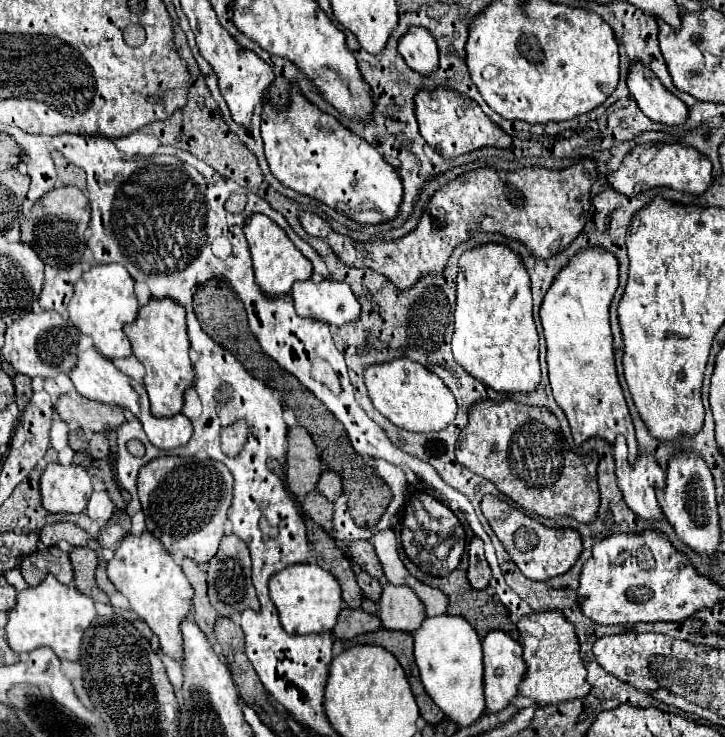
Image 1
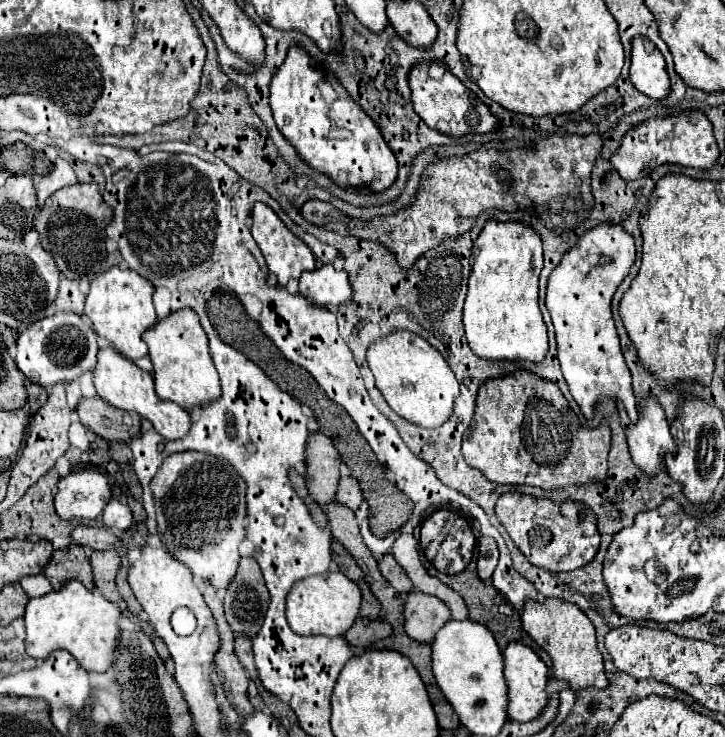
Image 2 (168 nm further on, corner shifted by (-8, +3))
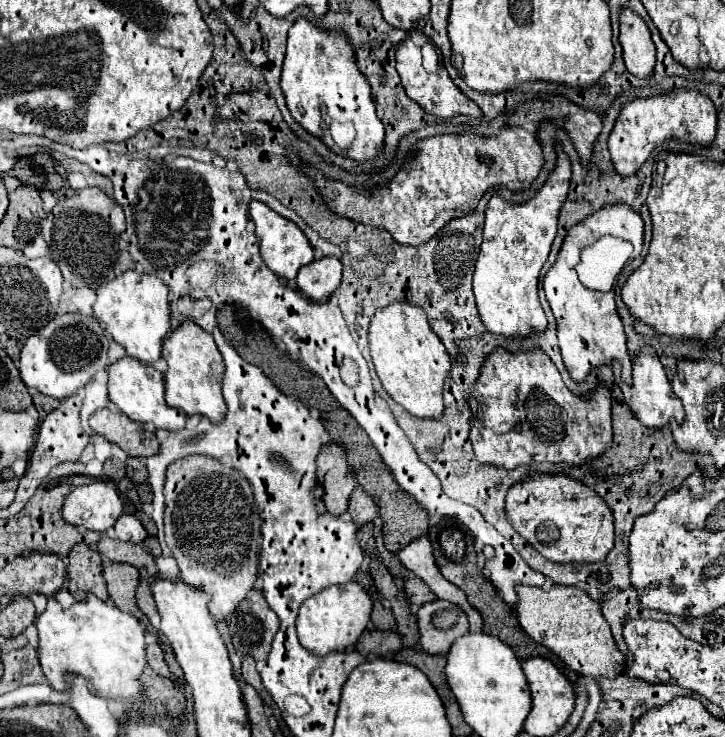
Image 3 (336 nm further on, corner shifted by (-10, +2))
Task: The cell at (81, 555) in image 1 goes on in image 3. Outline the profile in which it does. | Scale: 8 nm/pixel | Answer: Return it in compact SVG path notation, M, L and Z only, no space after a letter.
M104 563L104 579L108 585L108 595L124 613L132 613L138 619L144 615L136 609L136 585L138 585L138 569L128 563Z

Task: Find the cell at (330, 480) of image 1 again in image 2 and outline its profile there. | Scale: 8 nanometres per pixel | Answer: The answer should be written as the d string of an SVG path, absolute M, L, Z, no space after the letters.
M342 478L340 480L340 486L338 486L338 494L336 494L336 500L344 506L348 506L350 510L358 510L360 504L362 504L362 490L358 486L358 482L354 478Z

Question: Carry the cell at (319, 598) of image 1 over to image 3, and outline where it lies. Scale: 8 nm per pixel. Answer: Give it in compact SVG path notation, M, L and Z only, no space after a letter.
M356 581L344 583L342 589L340 585L326 587L320 593L308 597L300 605L300 611L296 617L298 639L308 651L316 655L326 655L330 651L342 651L348 645L354 645L358 641L358 637L368 625L370 611L372 611L372 601L368 593Z

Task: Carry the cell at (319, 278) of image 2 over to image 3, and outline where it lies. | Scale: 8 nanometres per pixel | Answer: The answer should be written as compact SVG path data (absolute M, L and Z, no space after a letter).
M322 257L318 261L312 261L310 265L304 265L296 277L298 289L314 301L322 301L334 293L340 287L340 281L342 263L338 257Z

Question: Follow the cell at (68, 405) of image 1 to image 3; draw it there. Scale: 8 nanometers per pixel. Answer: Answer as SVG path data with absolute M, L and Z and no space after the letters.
M98 409L90 417L90 429L110 443L120 445L120 449L132 457L150 457L152 453L158 453L156 435L142 423L128 419L124 413Z

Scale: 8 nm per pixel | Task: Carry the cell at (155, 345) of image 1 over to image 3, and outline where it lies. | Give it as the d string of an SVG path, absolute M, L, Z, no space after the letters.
M184 321L164 339L162 357L168 363L168 371L164 375L166 403L184 411L186 415L200 413L208 417L212 423L220 423L226 413L226 401L222 397L224 361L212 337L194 321Z

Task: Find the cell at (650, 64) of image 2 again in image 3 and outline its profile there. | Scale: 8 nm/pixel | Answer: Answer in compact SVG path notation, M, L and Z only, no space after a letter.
M624 11L620 21L620 45L624 49L624 63L628 73L638 79L650 79L656 67L656 45L650 37L642 17L632 11Z

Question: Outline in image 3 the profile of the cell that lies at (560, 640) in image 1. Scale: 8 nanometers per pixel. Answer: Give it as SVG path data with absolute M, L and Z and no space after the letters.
M518 585L516 613L522 629L536 643L554 651L572 671L594 679L614 679L618 675L624 655L612 639L610 627L600 613L600 605L596 605L596 601L592 601L584 591L562 585L552 585L548 589Z

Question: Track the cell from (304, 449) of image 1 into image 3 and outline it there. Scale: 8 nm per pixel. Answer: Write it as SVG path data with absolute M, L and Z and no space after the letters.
M336 443L324 445L316 459L318 479L324 487L322 501L326 511L332 515L342 515L348 507L348 497L356 487L354 475L350 475L348 465L344 461L344 449Z

